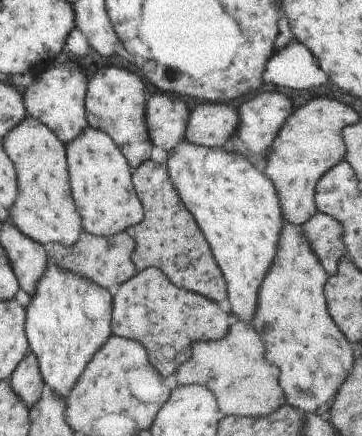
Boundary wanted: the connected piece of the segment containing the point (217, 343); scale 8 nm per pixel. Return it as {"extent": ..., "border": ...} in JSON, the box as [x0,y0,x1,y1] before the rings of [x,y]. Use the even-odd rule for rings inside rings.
{"extent":[174,319,286,418],"border":[[[233,319],[223,338],[193,342],[189,360],[174,375],[178,386],[199,384],[209,388],[224,416],[261,418],[286,404],[279,373],[276,366],[265,360],[265,344],[253,325],[245,320]]]}

